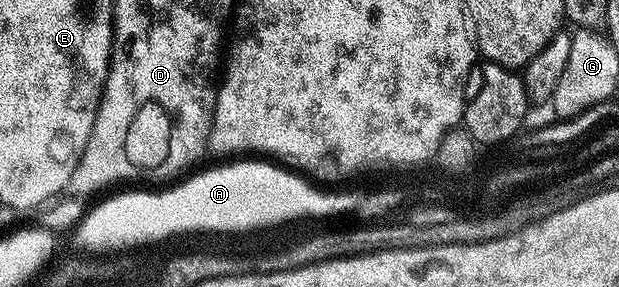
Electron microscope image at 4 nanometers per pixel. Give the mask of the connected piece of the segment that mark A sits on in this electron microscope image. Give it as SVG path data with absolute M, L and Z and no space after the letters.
M241 158L231 164L205 170L170 190L148 194L145 190L133 190L130 194L117 194L97 207L90 209L81 218L79 229L89 246L122 246L136 244L141 238L157 238L165 230L181 230L181 226L265 226L265 222L281 221L286 216L304 219L307 214L335 215L335 206L345 202L335 198L333 192L324 194L316 190L314 183L292 169L261 158Z

